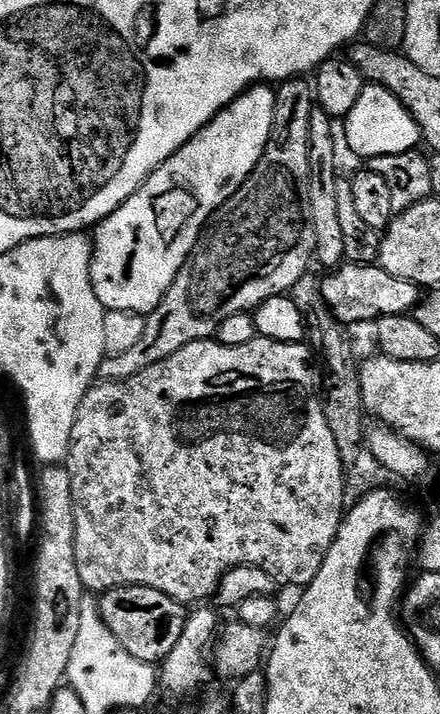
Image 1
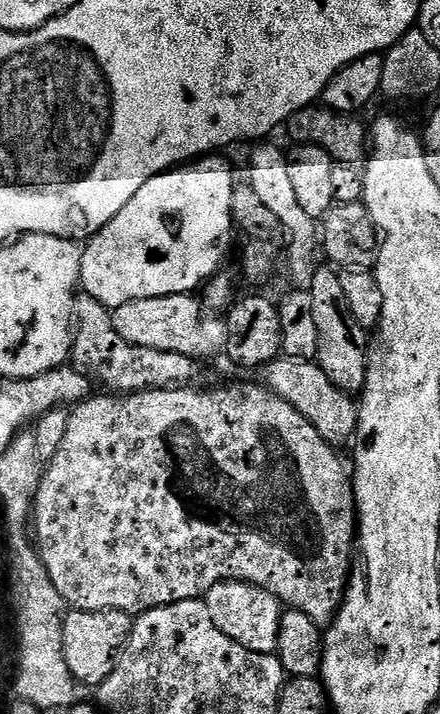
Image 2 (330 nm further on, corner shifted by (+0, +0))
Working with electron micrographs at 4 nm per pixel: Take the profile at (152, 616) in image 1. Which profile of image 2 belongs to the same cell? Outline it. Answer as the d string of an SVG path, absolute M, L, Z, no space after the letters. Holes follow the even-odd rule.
M98 610L97 612L69 611L64 617L62 626L62 654L66 654L66 666L70 666L70 674L76 679L77 685L87 686L92 680L100 684L110 678L110 674L116 665L116 659L120 657L120 651L124 649L124 643L132 633L133 617L122 610Z

